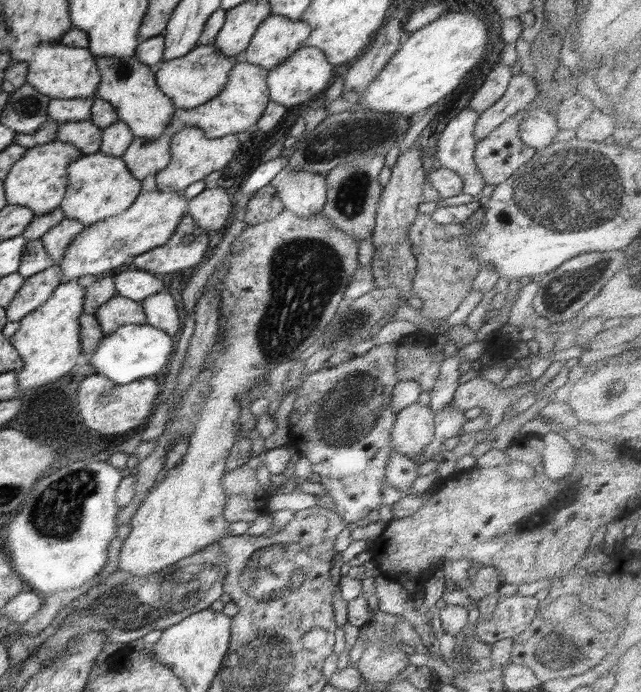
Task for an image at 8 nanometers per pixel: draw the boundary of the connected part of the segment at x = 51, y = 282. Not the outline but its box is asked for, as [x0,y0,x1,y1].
[5,264,62,322]

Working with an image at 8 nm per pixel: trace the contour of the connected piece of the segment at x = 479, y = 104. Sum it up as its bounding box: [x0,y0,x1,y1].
[469,60,513,114]

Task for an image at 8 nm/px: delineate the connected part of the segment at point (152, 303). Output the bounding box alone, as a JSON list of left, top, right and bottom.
[139,290,180,336]

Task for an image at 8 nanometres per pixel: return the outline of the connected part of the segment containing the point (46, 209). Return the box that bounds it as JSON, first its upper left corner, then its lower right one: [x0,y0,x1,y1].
[3,140,84,215]

